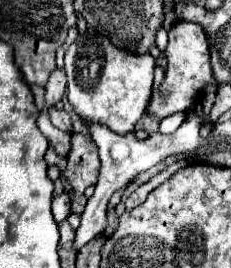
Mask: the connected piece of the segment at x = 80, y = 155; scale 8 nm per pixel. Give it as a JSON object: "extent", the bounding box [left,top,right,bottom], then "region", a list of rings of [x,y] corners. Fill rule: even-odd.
{"extent":[65,133,99,213],"region":[[[81,133],[71,135],[71,149],[67,155],[67,167],[65,167],[65,179],[71,185],[71,211],[73,213],[83,213],[87,197],[83,191],[89,185],[97,183],[97,173],[99,173],[99,155],[97,155],[97,145],[89,141]]]}

